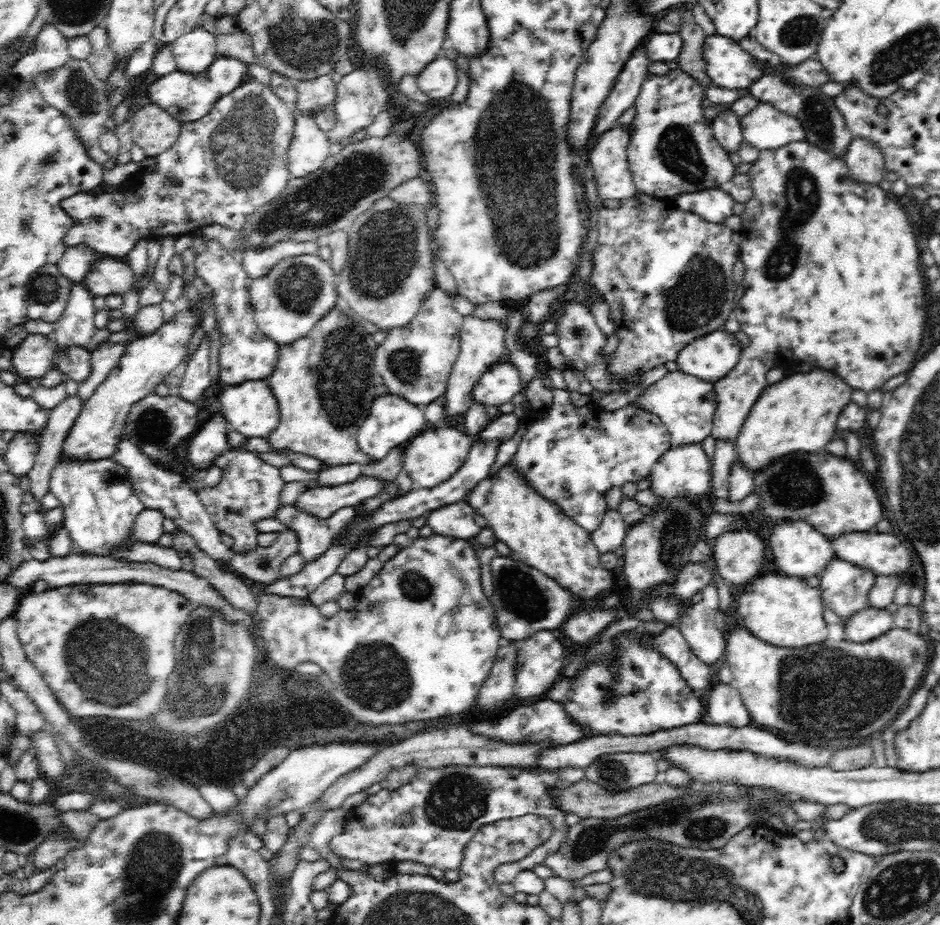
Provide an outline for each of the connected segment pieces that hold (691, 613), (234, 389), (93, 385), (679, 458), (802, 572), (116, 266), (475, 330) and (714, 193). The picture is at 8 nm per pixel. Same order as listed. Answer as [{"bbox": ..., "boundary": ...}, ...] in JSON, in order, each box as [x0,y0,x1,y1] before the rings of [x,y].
[{"bbox":[678,581,726,666],"boundary":[[[710,581],[702,590],[702,598],[686,608],[678,618],[678,628],[694,654],[713,666],[725,656],[726,636],[716,628],[715,613],[718,610],[718,588]]]},{"bbox":[217,381,278,438],"boundary":[[[246,381],[240,384],[222,384],[217,390],[220,415],[232,429],[248,438],[264,437],[278,423],[278,405],[267,381]]]},{"bbox":[77,340,125,407],"boundary":[[[108,340],[102,341],[95,351],[91,352],[90,372],[82,382],[78,383],[77,395],[82,400],[82,407],[86,404],[86,400],[94,394],[94,390],[100,386],[100,383],[104,382],[110,371],[116,368],[124,351],[125,345],[111,343]]]},{"bbox":[648,444,711,500],"boundary":[[[687,444],[668,449],[656,461],[648,476],[650,490],[663,500],[684,500],[700,498],[711,490],[710,459],[702,448],[702,444]]]},{"bbox":[768,519,835,579],"boundary":[[[786,519],[776,524],[770,538],[768,538],[769,550],[772,551],[778,568],[775,571],[790,577],[807,579],[818,577],[828,565],[828,562],[835,556],[832,542],[822,535],[812,525],[804,520]]]},{"bbox":[83,256,135,298],"boundary":[[[103,256],[84,276],[83,284],[94,296],[110,298],[113,295],[124,295],[135,286],[134,271],[129,263],[115,257]]]},{"bbox":[441,314,507,417],"boundary":[[[473,314],[463,318],[461,349],[441,398],[444,404],[444,417],[462,416],[475,403],[473,392],[476,382],[480,380],[480,377],[488,370],[489,366],[507,358],[504,334],[506,334],[505,328],[496,319],[480,319]]]},{"bbox":[671,186,735,223],"boundary":[[[718,186],[696,192],[676,194],[671,200],[674,206],[682,210],[699,214],[708,222],[718,223],[722,223],[728,216],[732,216],[732,206],[735,203],[732,195]]]}]

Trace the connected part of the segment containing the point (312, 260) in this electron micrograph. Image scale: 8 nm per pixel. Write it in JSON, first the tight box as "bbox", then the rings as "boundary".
{"bbox":[249,255,341,345],"boundary":[[[319,255],[286,256],[276,262],[268,274],[250,280],[249,302],[255,323],[266,337],[279,345],[292,344],[304,338],[323,316],[341,303],[337,284],[335,270]]]}

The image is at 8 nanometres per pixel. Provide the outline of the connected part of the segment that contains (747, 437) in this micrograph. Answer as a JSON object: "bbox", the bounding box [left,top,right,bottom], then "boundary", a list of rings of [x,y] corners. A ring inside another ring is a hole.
{"bbox":[736,368,852,474],"boundary":[[[812,368],[808,373],[795,371],[795,374],[783,378],[781,381],[772,383],[762,391],[754,406],[750,409],[744,424],[740,426],[740,432],[736,436],[737,462],[744,465],[752,474],[766,470],[772,461],[782,458],[787,454],[797,452],[816,452],[824,448],[828,442],[834,438],[836,432],[836,418],[840,410],[846,406],[850,400],[852,389],[844,383],[840,377],[824,371]]]}

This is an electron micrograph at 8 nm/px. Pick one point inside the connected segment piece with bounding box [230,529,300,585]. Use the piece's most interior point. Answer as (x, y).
(260, 565)

